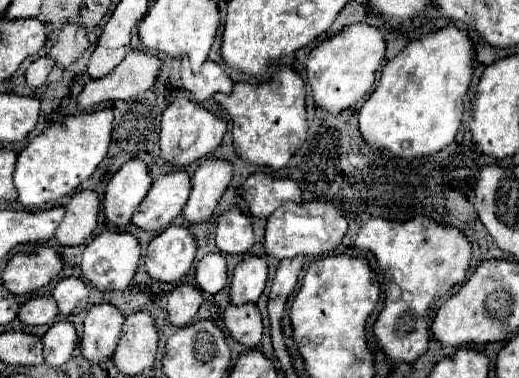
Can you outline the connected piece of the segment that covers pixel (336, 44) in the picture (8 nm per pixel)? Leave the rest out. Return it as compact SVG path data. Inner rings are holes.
M364 23L350 25L312 49L306 59L306 75L314 103L332 115L338 115L364 99L372 91L372 83L376 77L376 69L382 63L384 49L386 43L380 31Z

